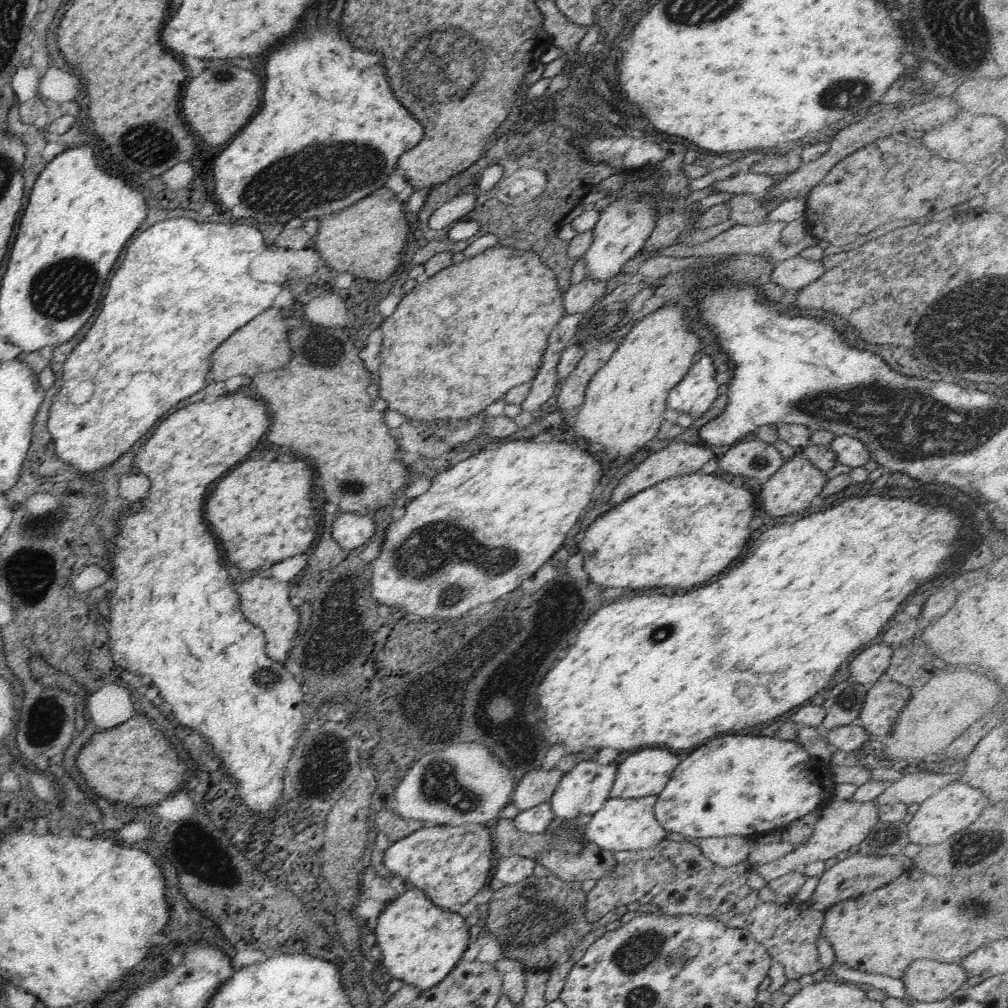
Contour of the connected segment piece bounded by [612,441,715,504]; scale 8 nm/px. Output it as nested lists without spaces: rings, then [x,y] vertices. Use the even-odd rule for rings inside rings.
[[[685,441],[672,442],[665,448],[658,450],[658,452],[650,453],[646,460],[630,473],[626,474],[626,476],[620,480],[620,484],[616,486],[616,490],[612,492],[612,502],[614,502],[614,504],[620,504],[620,502],[624,502],[626,498],[638,494],[640,490],[644,490],[644,488],[648,488],[648,486],[654,486],[654,484],[664,482],[664,480],[672,477],[697,473],[698,470],[700,470],[706,462],[712,460],[714,456],[714,453],[702,443],[693,445]]]

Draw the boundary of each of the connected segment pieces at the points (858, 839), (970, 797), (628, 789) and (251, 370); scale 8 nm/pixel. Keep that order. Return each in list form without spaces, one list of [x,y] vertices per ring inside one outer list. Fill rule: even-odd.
[[[831,799],[818,811],[820,822],[816,822],[818,826],[812,832],[812,838],[807,838],[802,842],[800,848],[796,852],[790,852],[784,856],[784,860],[780,862],[782,866],[778,866],[778,860],[768,862],[755,867],[756,872],[760,874],[765,881],[773,881],[785,874],[794,871],[801,871],[804,864],[811,862],[825,862],[829,858],[839,858],[842,852],[848,852],[853,846],[862,844],[868,835],[875,832],[876,824],[879,820],[879,806],[875,801],[860,802],[854,800],[836,801]]]
[[[952,781],[948,786],[930,796],[926,802],[921,802],[920,808],[908,819],[908,840],[912,844],[920,844],[923,847],[940,844],[976,822],[988,805],[988,796],[980,788]]]
[[[646,748],[630,754],[620,766],[610,799],[638,799],[659,795],[680,762],[676,754],[662,748]]]
[[[270,308],[256,316],[248,324],[239,328],[228,340],[212,352],[212,380],[210,382],[220,382],[228,380],[232,376],[250,376],[256,372],[266,372],[284,366],[290,360],[290,348],[288,348],[288,332],[291,326],[285,316],[280,316],[278,308]]]

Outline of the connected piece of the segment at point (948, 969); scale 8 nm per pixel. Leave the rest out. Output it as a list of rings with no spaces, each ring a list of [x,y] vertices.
[[[928,958],[914,961],[904,973],[906,996],[921,1003],[948,998],[966,984],[968,972],[961,963],[946,963]]]

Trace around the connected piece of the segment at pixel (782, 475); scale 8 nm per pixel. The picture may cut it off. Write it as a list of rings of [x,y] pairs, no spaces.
[[[799,451],[794,457],[786,461],[778,472],[775,472],[762,484],[760,496],[757,497],[758,505],[764,509],[764,512],[770,518],[782,518],[782,516],[790,516],[790,514],[800,514],[808,506],[818,501],[819,494],[824,490],[826,482],[828,482],[826,472],[812,466],[812,462],[808,462],[802,456],[802,452]]]

